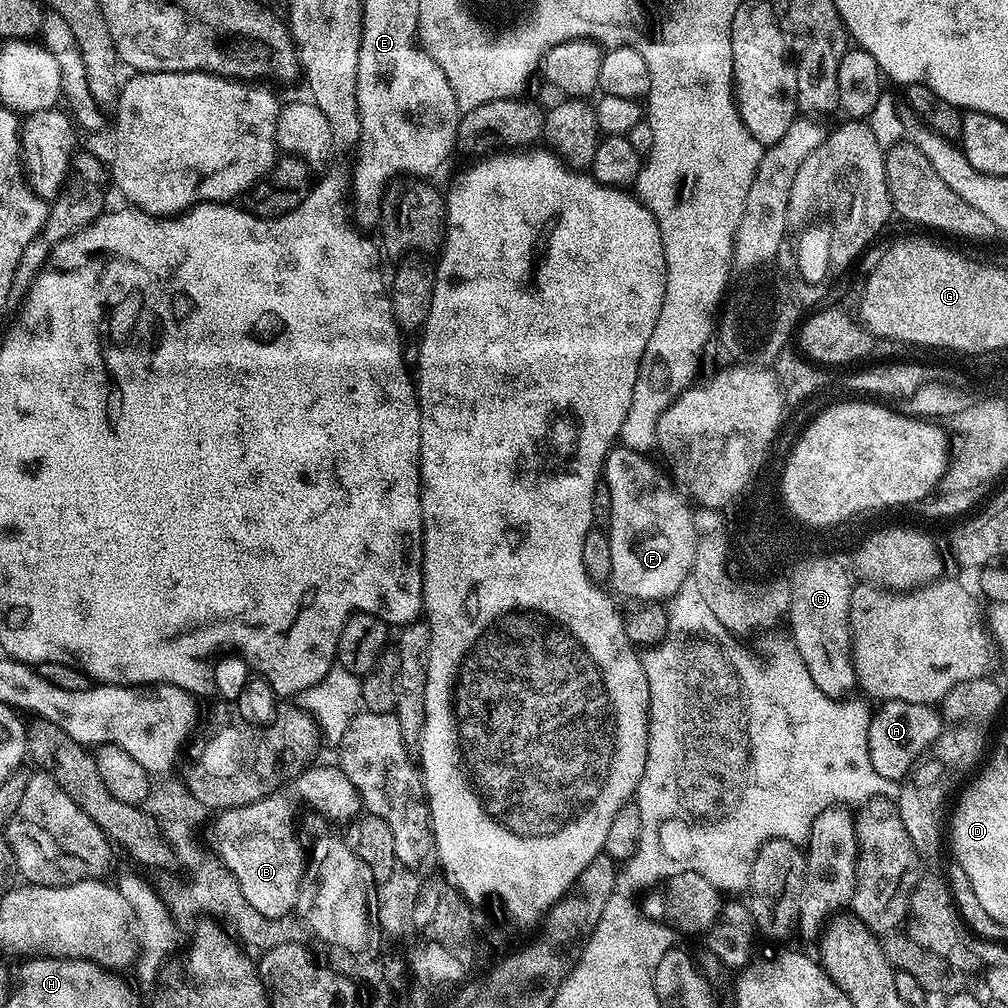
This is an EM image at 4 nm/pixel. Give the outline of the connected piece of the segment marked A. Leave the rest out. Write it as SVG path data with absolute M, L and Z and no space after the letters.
M885 700L873 711L868 727L870 762L882 778L900 782L912 767L931 749L940 736L942 717L931 704L911 704L901 700Z

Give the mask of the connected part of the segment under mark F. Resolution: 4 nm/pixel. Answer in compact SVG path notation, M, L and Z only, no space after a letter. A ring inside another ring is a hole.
M616 446L608 453L602 473L604 483L610 487L611 498L611 518L606 526L607 538L610 544L610 556L612 556L610 584L613 584L620 593L638 599L636 600L638 602L658 602L670 598L689 579L698 538L698 522L688 506L688 504L690 505L689 499L676 488L672 478L665 471L663 473L658 467L654 466L648 458L645 453L636 452L633 448Z

